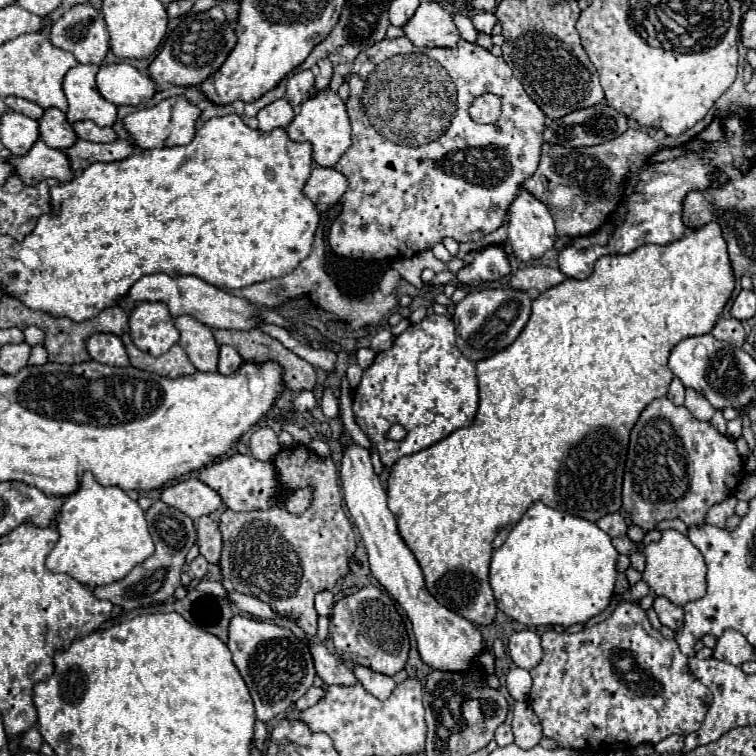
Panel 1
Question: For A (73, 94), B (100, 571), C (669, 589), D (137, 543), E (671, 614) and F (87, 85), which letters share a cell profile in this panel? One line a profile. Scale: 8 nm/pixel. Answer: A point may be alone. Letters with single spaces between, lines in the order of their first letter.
A F
B D
C
E

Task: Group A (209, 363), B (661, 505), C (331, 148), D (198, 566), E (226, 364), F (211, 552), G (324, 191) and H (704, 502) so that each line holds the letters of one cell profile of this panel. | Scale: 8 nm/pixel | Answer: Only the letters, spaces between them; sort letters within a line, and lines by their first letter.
A
B H
C
D
E
F
G

